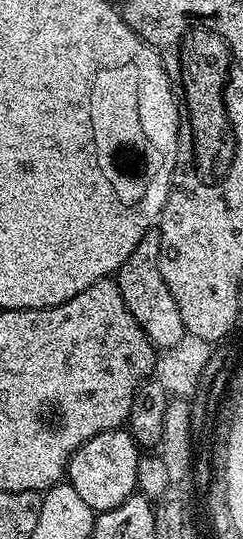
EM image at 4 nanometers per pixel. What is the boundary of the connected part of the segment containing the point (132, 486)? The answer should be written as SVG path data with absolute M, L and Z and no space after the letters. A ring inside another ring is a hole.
M129 430L105 431L96 437L92 437L87 443L81 443L72 452L68 468L68 482L71 487L80 493L84 505L88 505L95 513L101 513L108 509L116 509L116 505L123 503L128 496L135 494L138 486L138 456L140 448L134 442Z

